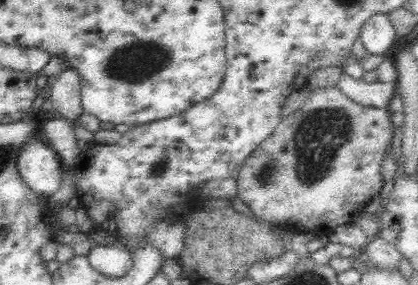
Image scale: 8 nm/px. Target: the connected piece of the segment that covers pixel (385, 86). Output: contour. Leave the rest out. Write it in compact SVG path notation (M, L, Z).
M342 69L342 72L338 86L341 92L349 97L351 101L357 102L363 107L373 107L373 109L388 108L390 101L396 94L396 83L378 81L367 83L362 79L355 80L355 78L351 78L345 73L344 69Z

